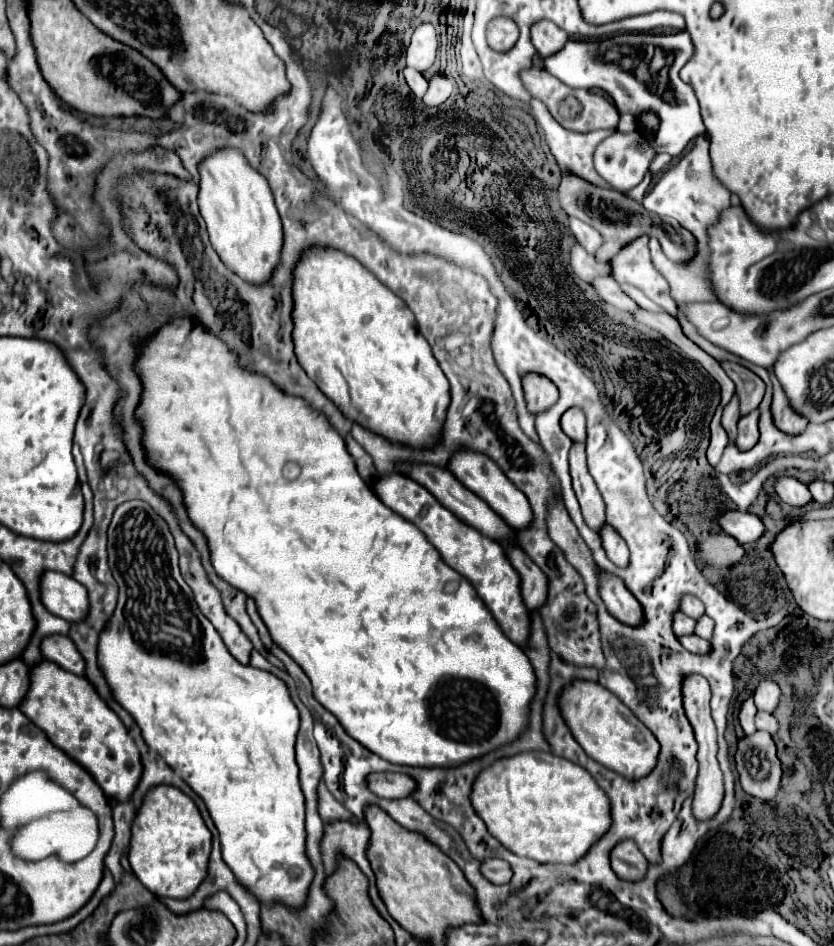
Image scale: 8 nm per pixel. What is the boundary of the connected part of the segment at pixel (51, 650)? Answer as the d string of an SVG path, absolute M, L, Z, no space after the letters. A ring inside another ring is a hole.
M48 636L42 640L42 654L46 660L58 664L60 668L66 668L68 672L74 672L76 676L86 676L86 662L82 656L78 656L78 648L74 648L74 642L68 636Z

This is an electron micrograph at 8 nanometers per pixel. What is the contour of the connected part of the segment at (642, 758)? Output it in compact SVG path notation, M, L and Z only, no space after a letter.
M574 680L560 696L560 710L584 752L598 764L626 776L626 780L640 780L640 776L648 776L658 764L660 744L654 734L630 712L630 708L600 684Z

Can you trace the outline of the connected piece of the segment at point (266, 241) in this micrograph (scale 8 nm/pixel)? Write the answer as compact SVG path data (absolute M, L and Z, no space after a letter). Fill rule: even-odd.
M222 148L200 164L198 204L208 226L210 242L226 268L254 286L270 282L284 244L282 220L266 178L250 168L242 152Z

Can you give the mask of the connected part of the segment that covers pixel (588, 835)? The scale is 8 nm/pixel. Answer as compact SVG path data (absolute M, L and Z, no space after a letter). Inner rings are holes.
M524 752L502 758L482 770L472 788L472 806L486 822L490 834L510 852L540 864L574 864L610 830L610 798L598 788L586 768L550 752Z

